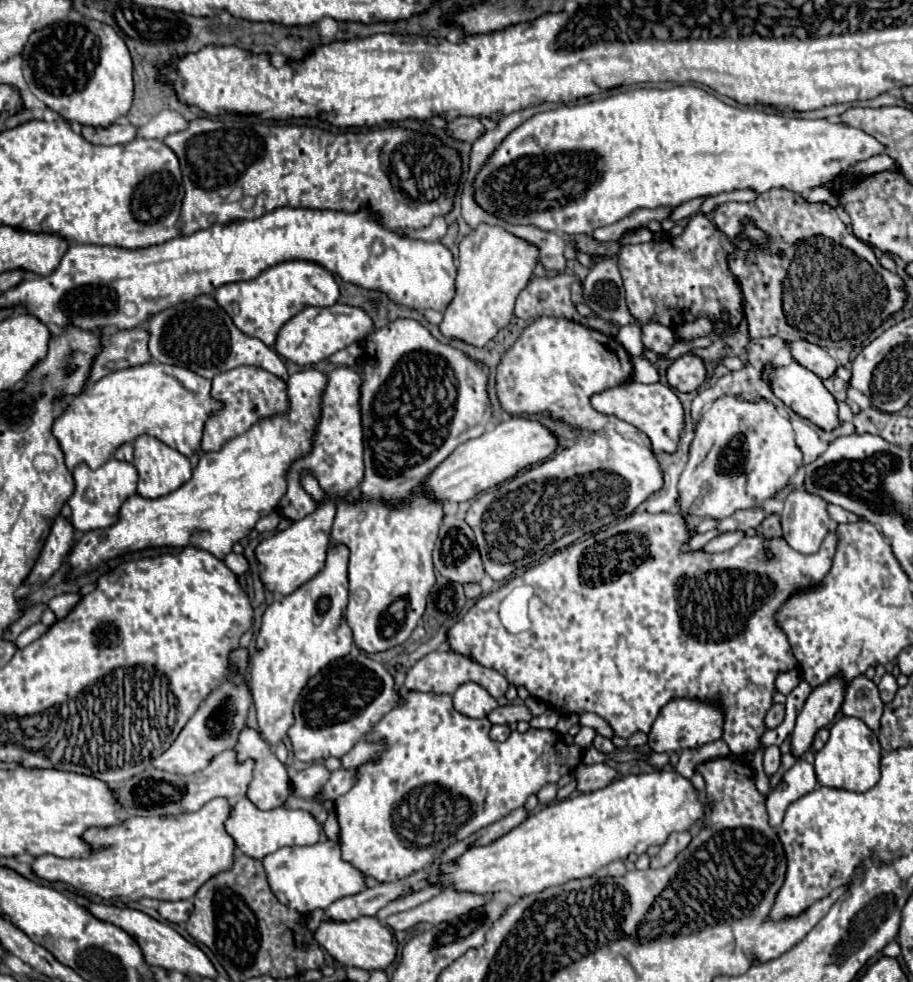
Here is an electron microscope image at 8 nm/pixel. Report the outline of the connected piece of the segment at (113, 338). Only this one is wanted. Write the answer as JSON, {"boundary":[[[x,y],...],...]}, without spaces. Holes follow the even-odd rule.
{"boundary":[[[145,328],[103,334],[101,344],[103,344],[103,350],[93,360],[93,366],[91,366],[91,372],[87,378],[87,386],[101,380],[103,376],[107,376],[113,370],[139,366],[139,364],[147,364],[153,360],[149,354],[149,348],[147,348],[149,332]],[[109,362],[113,362],[111,368],[107,368]]]}

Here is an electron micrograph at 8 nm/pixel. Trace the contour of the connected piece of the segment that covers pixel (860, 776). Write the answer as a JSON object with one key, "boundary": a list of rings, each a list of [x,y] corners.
{"boundary":[[[843,716],[831,726],[831,738],[815,756],[815,774],[821,786],[849,792],[867,792],[879,780],[879,760],[881,744],[877,740],[877,734],[871,732],[865,722]]]}

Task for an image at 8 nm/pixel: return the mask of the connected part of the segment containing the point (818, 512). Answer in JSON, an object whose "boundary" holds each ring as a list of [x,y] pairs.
{"boundary":[[[793,492],[785,498],[781,512],[781,530],[785,542],[799,554],[815,554],[821,548],[829,526],[827,502],[807,492]]]}

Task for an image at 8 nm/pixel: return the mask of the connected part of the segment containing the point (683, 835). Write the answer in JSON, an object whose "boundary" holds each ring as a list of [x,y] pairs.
{"boundary":[[[673,832],[667,838],[667,842],[661,846],[661,850],[651,858],[651,868],[663,868],[669,862],[673,862],[675,856],[689,846],[689,842],[691,842],[689,832]]]}

